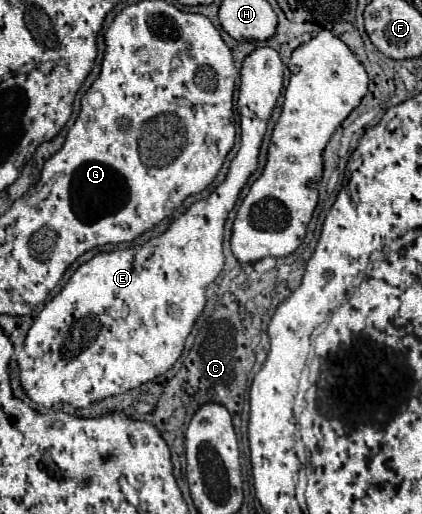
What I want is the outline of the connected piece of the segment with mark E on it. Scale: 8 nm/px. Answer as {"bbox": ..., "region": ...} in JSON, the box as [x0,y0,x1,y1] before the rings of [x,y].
{"bbox":[18,46,284,415],"region":[[[260,46],[250,56],[246,56],[242,64],[238,96],[242,146],[230,164],[226,180],[208,198],[194,202],[180,218],[170,224],[170,228],[162,236],[152,238],[148,244],[96,254],[92,260],[82,264],[72,274],[68,284],[60,290],[60,294],[42,308],[26,334],[24,350],[18,358],[22,390],[35,404],[33,408],[37,412],[62,410],[76,415],[76,411],[83,410],[98,400],[124,394],[148,380],[154,380],[160,374],[166,374],[180,358],[184,342],[206,306],[206,288],[222,272],[224,222],[228,218],[228,212],[234,208],[240,190],[258,168],[260,144],[268,126],[266,122],[270,120],[270,114],[284,86],[282,70],[284,64],[278,52],[270,46]]]}

